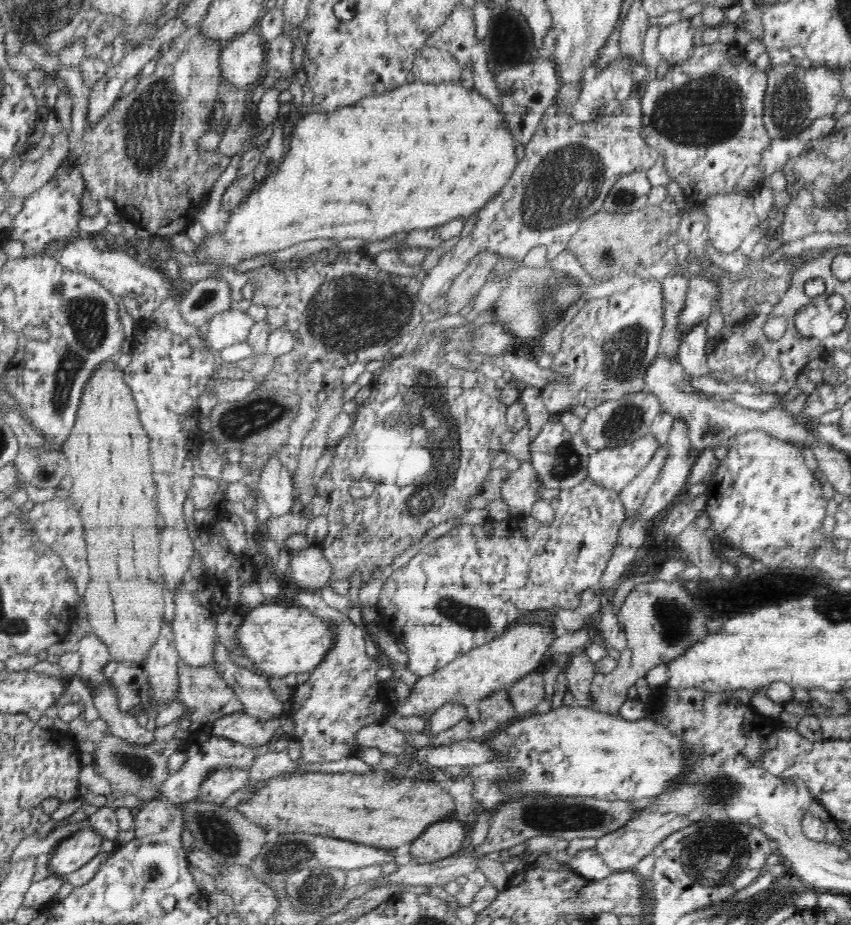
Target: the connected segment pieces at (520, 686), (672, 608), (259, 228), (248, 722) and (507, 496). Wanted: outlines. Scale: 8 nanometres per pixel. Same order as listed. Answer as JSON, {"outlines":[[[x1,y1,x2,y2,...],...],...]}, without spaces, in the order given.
{"outlines":[[[537,672,528,673,521,680,508,686,508,695,512,707,518,716,534,712,544,700,546,687,543,675]],[[654,580,640,583,626,597,618,610,618,621,624,629,627,645,618,655,619,669,603,675,594,674,590,686,590,699,594,711,619,715,628,690,635,686,639,678,646,678,646,672,658,664,664,664,685,653,695,642,700,642,707,634,707,614,694,600,686,586,673,581]],[[438,82,422,84,404,84,398,90,392,90,390,94,384,96,366,96,360,98,348,108,336,110,336,112,324,113,310,111,306,116,302,116,296,123,291,142,290,150,286,154,284,161,279,164,280,168,274,173,270,173,263,181,257,183,255,188,247,195,241,204,234,210,230,220,226,224,226,230,222,234,209,234,203,241,196,241,196,254,193,257,198,258,200,263,216,262,234,267,243,260,250,260,254,256,260,256,263,253,273,253,300,242,306,242,314,239,328,238,362,238,367,243,373,243,372,240,388,240,392,238,392,232,410,232,410,230,426,230,432,226,440,226,444,222,450,222,454,218,466,218,476,214,500,188,510,180,512,172,516,166,516,145,517,141,512,137,505,115,498,109,490,99,478,94,476,90,468,90,464,86,448,86,450,82]],[[243,711,221,717,211,724,210,731,213,736,256,748,267,746,280,726,286,726,286,722,281,720,261,721]],[[520,461,519,468,510,473,505,482,502,483,502,499,509,506,509,514,511,518,528,517,531,514,533,504,542,499,540,492,544,490,544,486,537,481,537,473,534,467,528,461]]]}

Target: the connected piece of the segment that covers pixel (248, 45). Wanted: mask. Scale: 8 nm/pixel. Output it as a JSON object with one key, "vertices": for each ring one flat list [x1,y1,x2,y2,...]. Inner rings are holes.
{"vertices":[[252,30,233,36,220,50,222,80,237,89,248,89,263,76,266,45]]}

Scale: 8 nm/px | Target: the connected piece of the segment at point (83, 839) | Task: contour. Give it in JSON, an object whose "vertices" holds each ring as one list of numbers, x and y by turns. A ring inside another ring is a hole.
{"vertices":[[88,826,60,842,48,863,50,875,62,878,76,872,101,851,103,840,102,836]]}

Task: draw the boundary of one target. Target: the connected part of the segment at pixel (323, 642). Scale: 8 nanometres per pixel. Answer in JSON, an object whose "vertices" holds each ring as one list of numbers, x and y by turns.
{"vertices":[[269,600,244,611,237,631,237,644,241,654,239,660,248,663,256,672,262,671,270,680,299,672,311,673,334,646,334,631,330,623,308,608,284,607]]}

